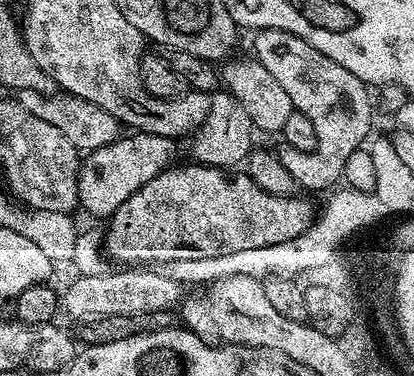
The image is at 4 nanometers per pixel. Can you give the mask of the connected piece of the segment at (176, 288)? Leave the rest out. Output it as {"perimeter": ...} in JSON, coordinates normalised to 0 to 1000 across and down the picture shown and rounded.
{"perimeter":[[[268,713],[261,729],[237,723],[229,729],[191,729],[184,750],[162,761],[162,774],[150,774],[147,814],[164,824],[188,851],[215,846],[261,846],[263,840],[331,840],[350,830],[379,830],[382,824],[420,827],[444,801],[444,763],[428,745],[408,745],[391,737],[374,713]]]}

